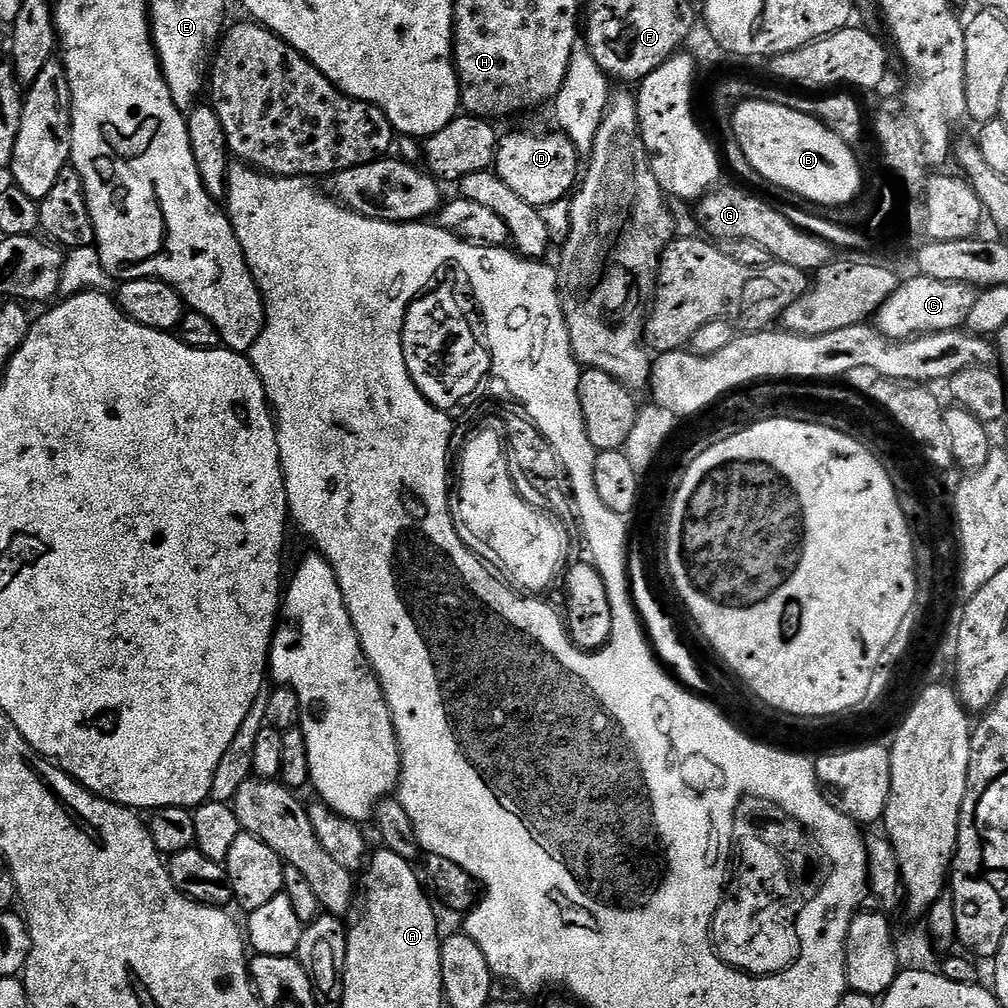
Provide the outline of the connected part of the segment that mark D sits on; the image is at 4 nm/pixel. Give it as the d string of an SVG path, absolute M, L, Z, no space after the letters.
M559 130L551 131L508 132L505 136L503 133L499 137L496 146L494 170L498 174L498 178L502 178L502 182L506 182L506 186L510 186L510 190L514 190L514 194L518 194L518 198L530 202L530 206L539 209L546 207L550 203L563 201L577 187L578 173L582 168L581 157L578 155L578 151L570 138Z

